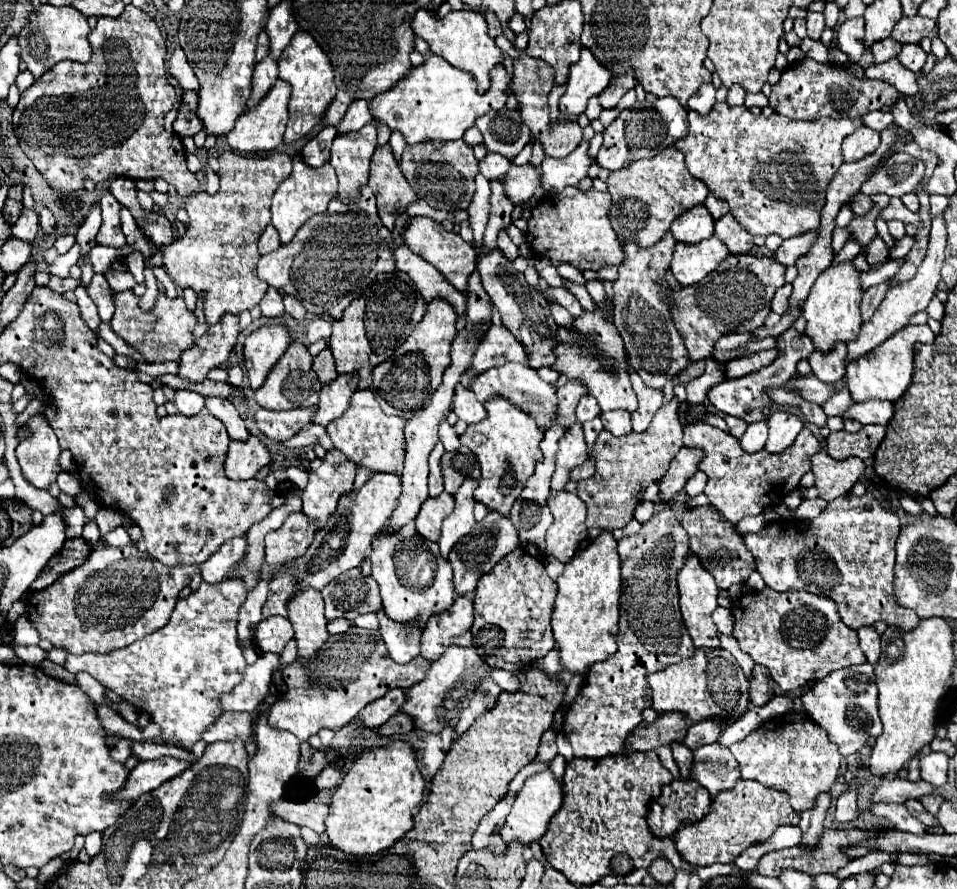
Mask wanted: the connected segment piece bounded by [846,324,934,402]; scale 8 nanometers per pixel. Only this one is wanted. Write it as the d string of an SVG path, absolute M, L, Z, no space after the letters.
M908 324L900 332L896 332L892 338L882 342L878 348L868 352L866 356L850 362L846 366L846 380L848 380L848 390L856 402L878 398L878 400L890 400L896 402L902 398L902 394L908 390L912 374L914 374L914 350L916 344L932 344L934 342L934 332L930 330L928 324L924 326L912 326Z

